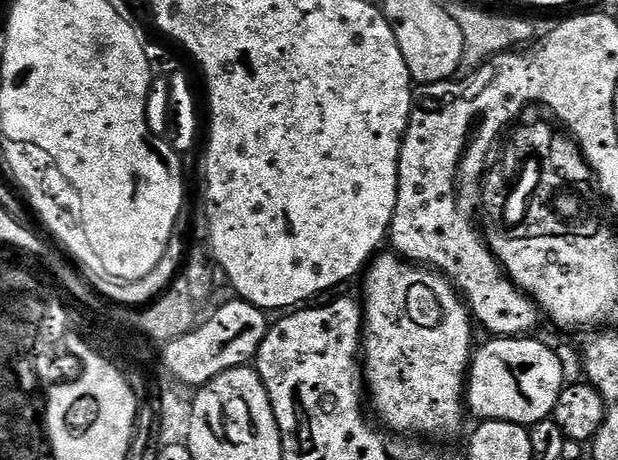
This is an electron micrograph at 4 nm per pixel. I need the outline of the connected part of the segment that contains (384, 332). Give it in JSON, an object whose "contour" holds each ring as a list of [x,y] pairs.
{"contour":[[[376,254],[372,258],[362,276],[361,375],[365,380],[366,394],[367,391],[371,394],[371,403],[379,414],[378,422],[388,432],[400,437],[455,435],[463,427],[463,411],[465,415],[465,380],[473,354],[471,313],[446,275],[416,265],[398,254],[383,254]]]}

